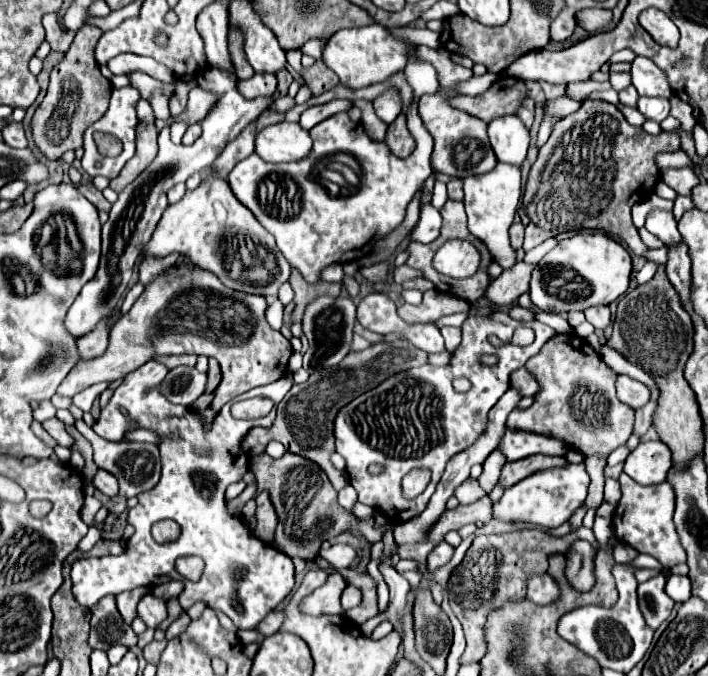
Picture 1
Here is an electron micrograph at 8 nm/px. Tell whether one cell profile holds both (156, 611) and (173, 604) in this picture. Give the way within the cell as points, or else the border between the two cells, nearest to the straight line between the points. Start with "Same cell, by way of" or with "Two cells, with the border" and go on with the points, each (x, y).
Two cells, with the border (159, 628), (159, 625), (168, 617), (166, 602)

